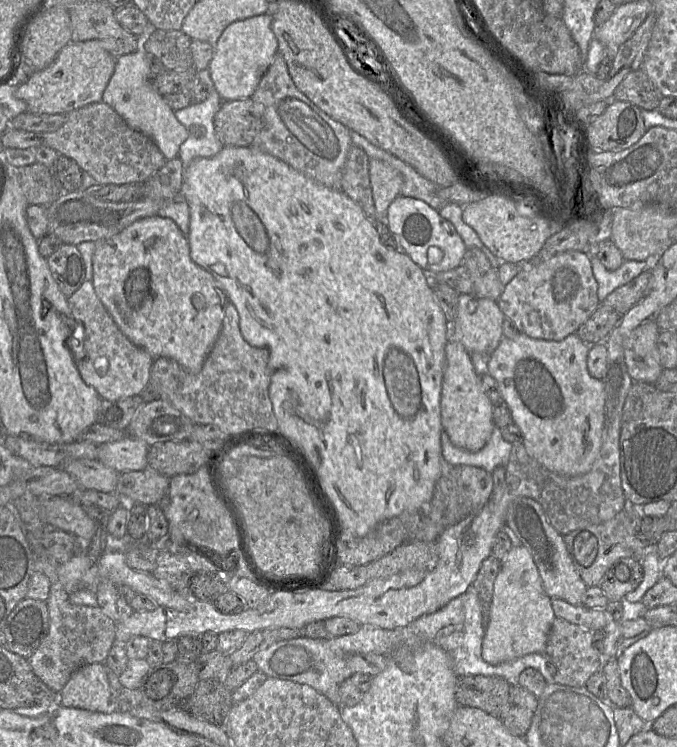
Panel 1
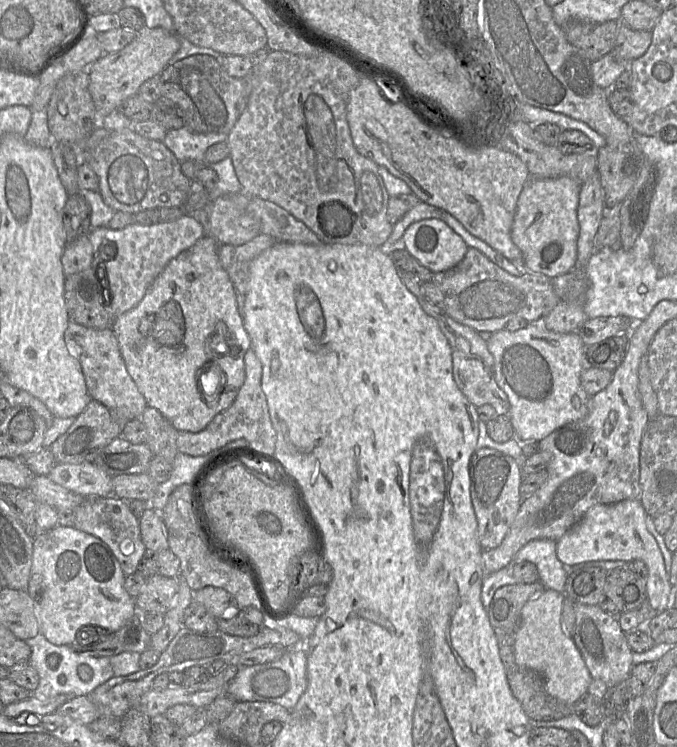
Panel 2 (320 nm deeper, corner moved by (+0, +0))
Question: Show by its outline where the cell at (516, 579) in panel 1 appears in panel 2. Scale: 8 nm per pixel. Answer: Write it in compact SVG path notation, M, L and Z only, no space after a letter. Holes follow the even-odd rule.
M546 589L526 602L522 608L521 623L515 638L514 657L519 666L530 669L542 677L549 695L574 705L588 692L593 679L573 638L562 628L564 598L563 593Z

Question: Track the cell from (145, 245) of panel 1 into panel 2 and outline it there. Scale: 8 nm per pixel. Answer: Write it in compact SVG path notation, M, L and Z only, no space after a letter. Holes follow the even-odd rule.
M205 235L199 239L191 248L180 253L176 258L172 259L165 267L163 272L157 277L154 283L146 292L141 302L133 309L119 315L112 323L112 330L117 338L121 355L126 364L126 368L136 383L139 391L143 394L149 407L156 408L172 425L180 432L197 433L207 427L212 419L220 412L229 408L245 381L245 362L244 356L241 354L240 346L245 345L251 348L251 340L247 330L244 327L244 322L237 303L237 295L235 288L229 278L227 272L223 269L217 249L219 244L211 236ZM219 322L226 324L231 337L235 340L235 344L229 345L227 340L223 340L216 335L216 326ZM201 375L205 376L206 382L215 381L215 398L207 395L206 400L201 394Z

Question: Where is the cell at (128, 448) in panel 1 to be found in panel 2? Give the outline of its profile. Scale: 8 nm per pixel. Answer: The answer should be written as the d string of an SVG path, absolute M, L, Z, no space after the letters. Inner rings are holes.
M94 462L57 464L47 476L56 484L85 498L113 496L113 478Z

